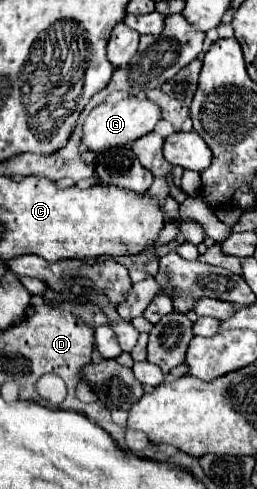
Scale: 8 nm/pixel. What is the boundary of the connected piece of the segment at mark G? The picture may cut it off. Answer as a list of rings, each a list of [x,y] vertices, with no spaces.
[[[129,95],[115,103],[101,103],[87,115],[87,119],[83,123],[83,145],[89,151],[99,153],[109,147],[133,143],[135,139],[151,133],[159,119],[161,119],[161,107],[151,99],[139,99],[139,97]]]

